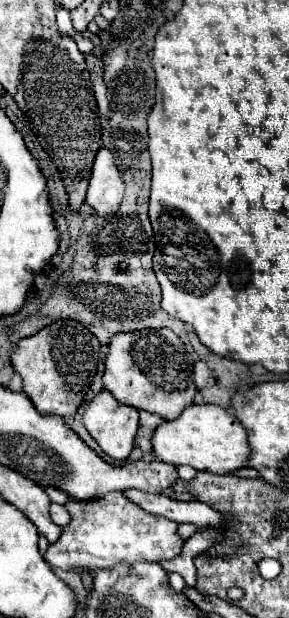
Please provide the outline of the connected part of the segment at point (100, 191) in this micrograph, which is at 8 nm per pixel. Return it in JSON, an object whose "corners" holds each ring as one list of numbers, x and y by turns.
{"corners":[[100,148,92,168,86,204,94,210,94,214,106,216,118,210,122,196,124,196,124,180,120,178,114,158,110,150]]}

